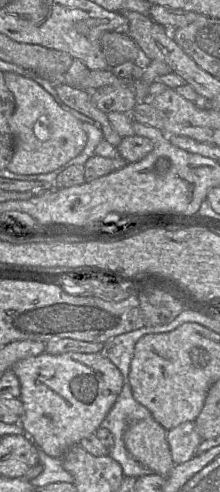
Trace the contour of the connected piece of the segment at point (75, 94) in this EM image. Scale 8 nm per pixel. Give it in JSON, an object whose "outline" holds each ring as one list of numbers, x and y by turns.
{"outline":[[66,84,56,85,56,91,65,104,95,121,95,125,101,130,104,140,116,148,119,146,122,137,112,128,107,114,93,104,89,91]]}

